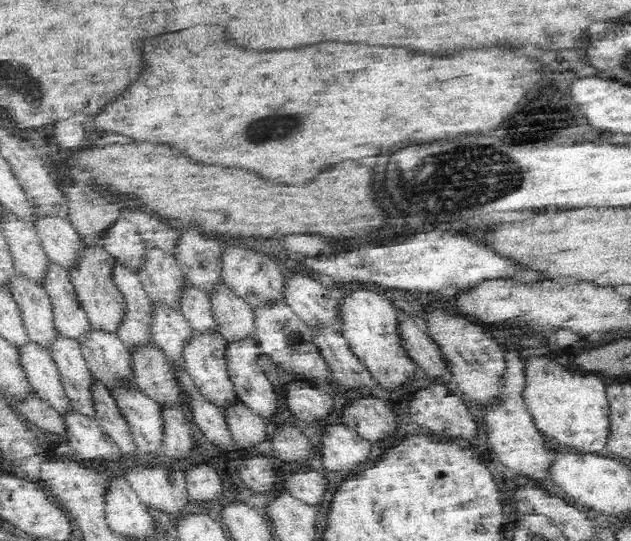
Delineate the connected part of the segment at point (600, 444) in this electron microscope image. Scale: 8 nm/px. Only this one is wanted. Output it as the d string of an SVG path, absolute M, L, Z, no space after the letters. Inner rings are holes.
M538 338L523 340L519 354L526 361L526 387L523 402L532 414L536 427L560 445L574 449L578 454L594 454L609 457L607 445L611 432L610 400L607 385L600 378L592 375L580 375L571 372L546 355L546 343Z

